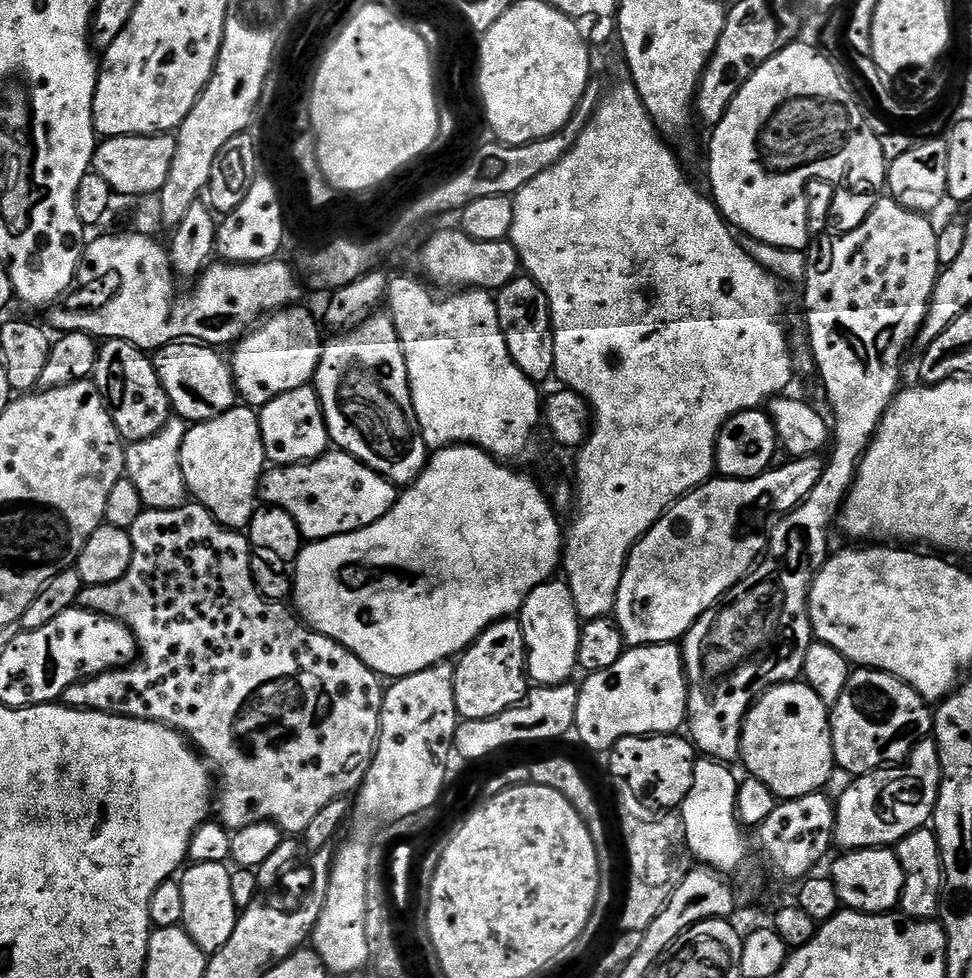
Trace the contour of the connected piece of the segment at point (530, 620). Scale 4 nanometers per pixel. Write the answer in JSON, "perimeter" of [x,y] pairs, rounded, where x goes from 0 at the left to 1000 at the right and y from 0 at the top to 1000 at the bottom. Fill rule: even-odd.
{"perimeter":[[[569,591],[556,597],[535,621],[533,633],[539,649],[539,664],[543,667],[543,693],[548,700],[582,699],[595,687],[595,656],[599,635],[593,629],[591,611],[579,592]]]}

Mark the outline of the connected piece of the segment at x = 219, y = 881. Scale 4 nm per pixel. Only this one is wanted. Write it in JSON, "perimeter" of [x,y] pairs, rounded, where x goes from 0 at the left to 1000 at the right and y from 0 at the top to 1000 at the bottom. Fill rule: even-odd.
{"perimeter":[[[220,881],[194,882],[184,897],[189,940],[187,948],[211,975],[223,973],[225,969],[233,967],[233,963],[237,963],[237,955],[241,955],[245,929],[241,914],[237,911],[238,897],[239,892],[235,883]]]}

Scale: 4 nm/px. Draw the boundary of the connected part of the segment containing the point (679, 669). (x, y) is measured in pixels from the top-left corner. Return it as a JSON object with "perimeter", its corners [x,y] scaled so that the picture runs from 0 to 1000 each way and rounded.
{"perimeter":[[[699,657],[694,658],[666,658],[659,663],[647,662],[640,669],[640,673],[636,673],[636,677],[632,677],[632,681],[623,681],[623,685],[615,685],[608,688],[604,692],[602,699],[596,700],[597,713],[595,714],[595,726],[593,727],[593,739],[591,741],[592,752],[597,752],[597,757],[609,769],[624,770],[633,763],[637,757],[645,753],[686,753],[695,751],[705,743],[708,735],[708,694],[704,688],[704,668]]]}

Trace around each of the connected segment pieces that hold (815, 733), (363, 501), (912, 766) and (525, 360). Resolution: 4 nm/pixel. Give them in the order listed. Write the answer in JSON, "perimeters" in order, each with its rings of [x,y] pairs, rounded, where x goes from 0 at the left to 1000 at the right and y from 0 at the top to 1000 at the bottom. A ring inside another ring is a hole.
{"perimeters":[[[[826,697],[801,699],[791,703],[771,724],[761,747],[761,777],[766,781],[769,792],[788,800],[803,819],[832,814],[851,803],[860,780],[856,766],[856,737],[854,724],[837,710],[834,701]]],[[[338,460],[326,470],[314,474],[277,478],[267,490],[267,507],[271,514],[294,521],[294,526],[302,530],[310,549],[317,554],[367,544],[369,540],[389,534],[389,530],[393,530],[406,517],[408,506],[408,496],[401,494],[393,485],[381,481],[381,476],[377,476],[360,463],[349,460]]],[[[958,755],[944,758],[938,764],[936,772],[925,783],[910,783],[889,793],[882,793],[877,799],[874,808],[859,819],[860,824],[860,854],[859,866],[864,869],[882,871],[888,867],[912,867],[921,865],[931,859],[938,851],[952,846],[959,837],[959,829],[965,820],[967,807],[967,780],[963,759]]],[[[542,280],[532,281],[530,286],[525,287],[520,294],[513,296],[508,303],[510,316],[512,317],[512,329],[516,333],[516,342],[521,346],[521,358],[525,358],[525,366],[549,391],[557,391],[563,384],[567,385],[571,381],[570,374],[570,346],[568,345],[568,322],[562,301],[553,288],[549,288]]]]}

